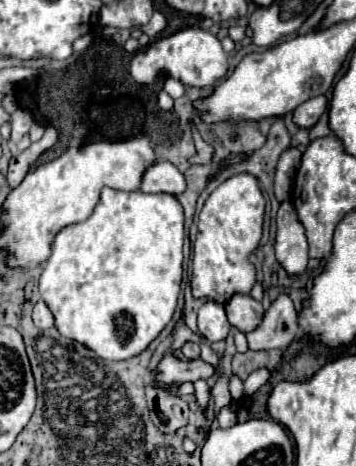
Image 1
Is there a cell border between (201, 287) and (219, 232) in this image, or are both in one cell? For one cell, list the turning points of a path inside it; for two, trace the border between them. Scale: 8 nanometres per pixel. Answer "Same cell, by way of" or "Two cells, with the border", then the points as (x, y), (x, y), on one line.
Same cell, by way of (202, 264)

